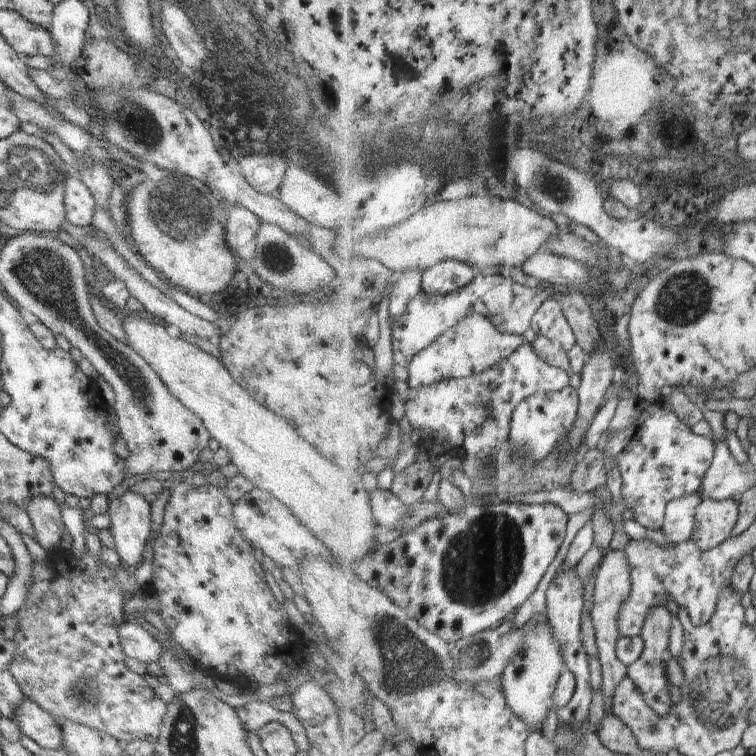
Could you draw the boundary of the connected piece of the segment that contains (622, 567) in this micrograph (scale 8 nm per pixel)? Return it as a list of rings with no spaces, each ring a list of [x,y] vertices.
[[[611,549],[606,553],[603,563],[599,566],[597,574],[593,610],[590,614],[595,627],[599,659],[603,664],[603,690],[605,697],[609,696],[612,700],[615,698],[615,692],[618,685],[629,676],[628,669],[622,660],[618,659],[616,654],[616,644],[620,640],[621,628],[619,625],[620,615],[624,605],[632,598],[633,578],[632,565],[625,549]]]

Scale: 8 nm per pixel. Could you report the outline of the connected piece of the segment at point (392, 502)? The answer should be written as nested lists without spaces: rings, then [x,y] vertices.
[[[376,489],[370,494],[375,520],[380,527],[387,528],[392,524],[398,524],[398,520],[409,511],[409,506],[391,490]]]

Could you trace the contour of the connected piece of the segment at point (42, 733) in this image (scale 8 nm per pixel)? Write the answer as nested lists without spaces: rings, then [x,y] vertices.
[[[30,698],[16,709],[14,722],[22,733],[45,749],[62,749],[63,732],[57,720]]]

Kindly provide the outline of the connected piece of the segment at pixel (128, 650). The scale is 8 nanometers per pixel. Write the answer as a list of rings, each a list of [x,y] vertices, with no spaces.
[[[135,620],[124,621],[117,630],[119,641],[127,657],[144,664],[161,659],[161,644]]]

